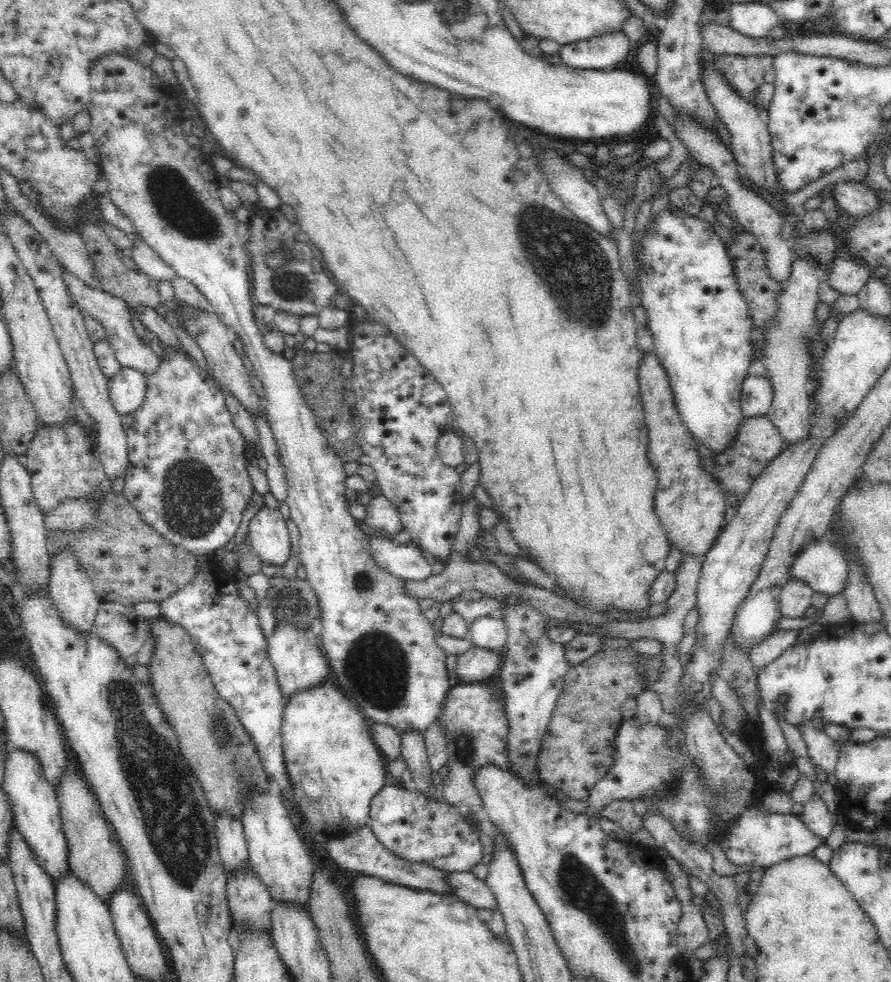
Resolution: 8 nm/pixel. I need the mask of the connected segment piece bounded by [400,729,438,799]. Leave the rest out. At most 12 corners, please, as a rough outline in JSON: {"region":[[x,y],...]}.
{"region":[[401,734],[401,755],[418,791],[437,799],[425,736]]}

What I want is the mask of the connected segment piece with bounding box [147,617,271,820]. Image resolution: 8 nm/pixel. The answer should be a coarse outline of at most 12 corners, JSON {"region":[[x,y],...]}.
{"region":[[164,617],[150,686],[208,806],[268,792],[257,747]]}

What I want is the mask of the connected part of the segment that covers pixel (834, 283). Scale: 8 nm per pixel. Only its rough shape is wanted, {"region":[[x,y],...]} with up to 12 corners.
{"region":[[836,258],[825,279],[840,295],[858,295],[870,268]]}

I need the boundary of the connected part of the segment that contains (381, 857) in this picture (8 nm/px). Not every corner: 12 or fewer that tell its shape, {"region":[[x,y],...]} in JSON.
{"region":[[368,824],[328,836],[344,870],[452,895],[446,871],[386,851]]}

